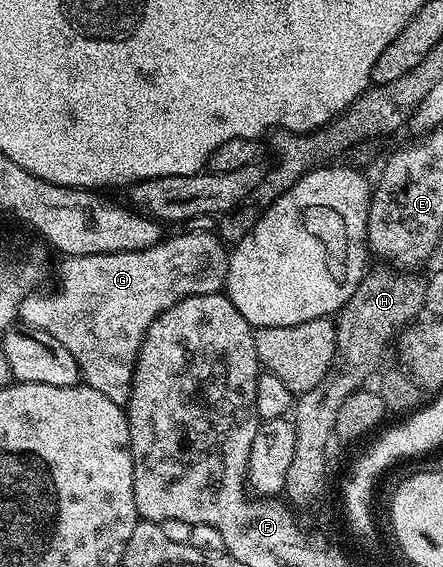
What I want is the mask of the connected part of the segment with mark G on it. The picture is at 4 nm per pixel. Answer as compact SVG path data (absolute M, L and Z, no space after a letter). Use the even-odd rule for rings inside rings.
M192 230L189 234L165 237L145 250L65 257L60 266L60 287L49 294L29 294L20 305L19 321L33 331L54 336L54 340L58 340L58 344L62 344L62 348L74 356L83 385L102 392L102 396L110 400L127 403L132 385L132 369L136 366L144 333L153 329L152 321L163 310L170 309L179 298L188 298L191 294L216 294L225 289L230 250L215 233L212 234L204 230Z

